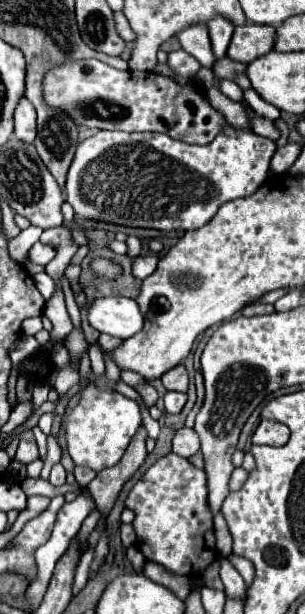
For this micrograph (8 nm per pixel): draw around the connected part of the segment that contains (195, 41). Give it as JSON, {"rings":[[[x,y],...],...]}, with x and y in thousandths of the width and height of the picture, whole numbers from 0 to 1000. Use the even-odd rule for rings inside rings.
{"rings":[[[636,37],[630,44],[597,47],[577,60],[584,60],[597,80],[610,86],[623,86],[630,93],[643,93],[662,109],[675,109],[675,112],[702,109],[708,93],[695,86],[695,70],[689,70],[689,57],[682,57],[675,37]]]}

